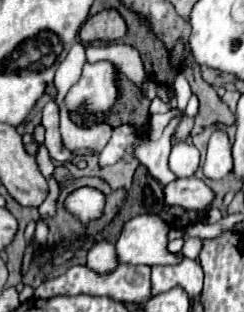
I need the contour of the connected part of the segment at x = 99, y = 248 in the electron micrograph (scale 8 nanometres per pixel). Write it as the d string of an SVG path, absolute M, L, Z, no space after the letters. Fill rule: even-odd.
M107 240L91 246L87 254L87 266L99 274L111 272L117 268L117 258L115 258L115 246Z

